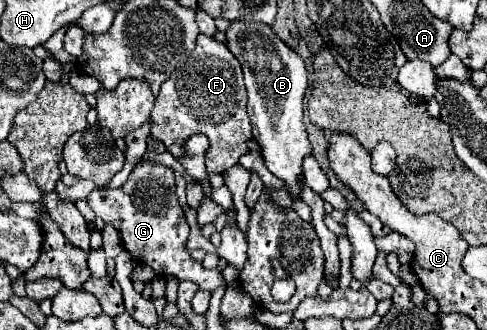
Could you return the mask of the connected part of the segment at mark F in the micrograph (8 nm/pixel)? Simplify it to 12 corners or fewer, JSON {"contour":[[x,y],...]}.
{"contour":[[201,33],[161,85],[151,137],[177,159],[205,133],[207,173],[253,139],[239,61]]}

